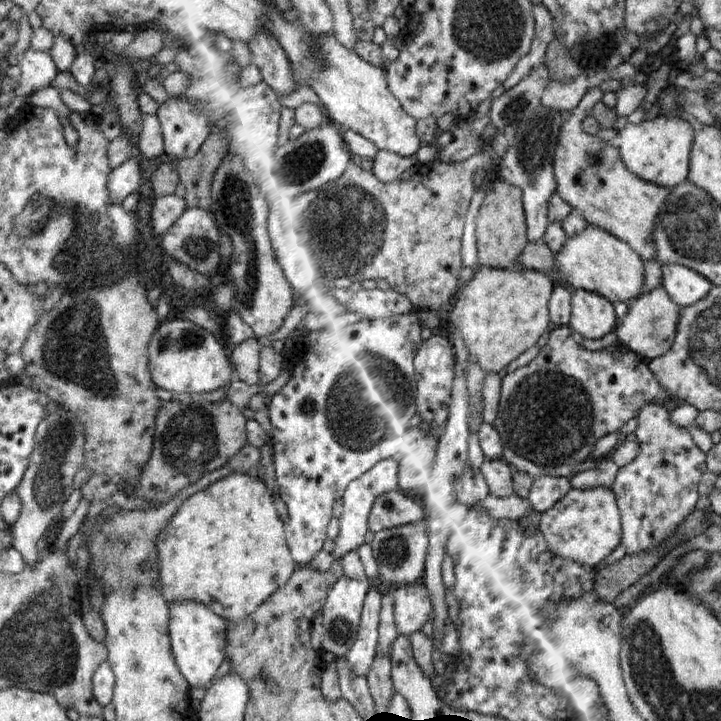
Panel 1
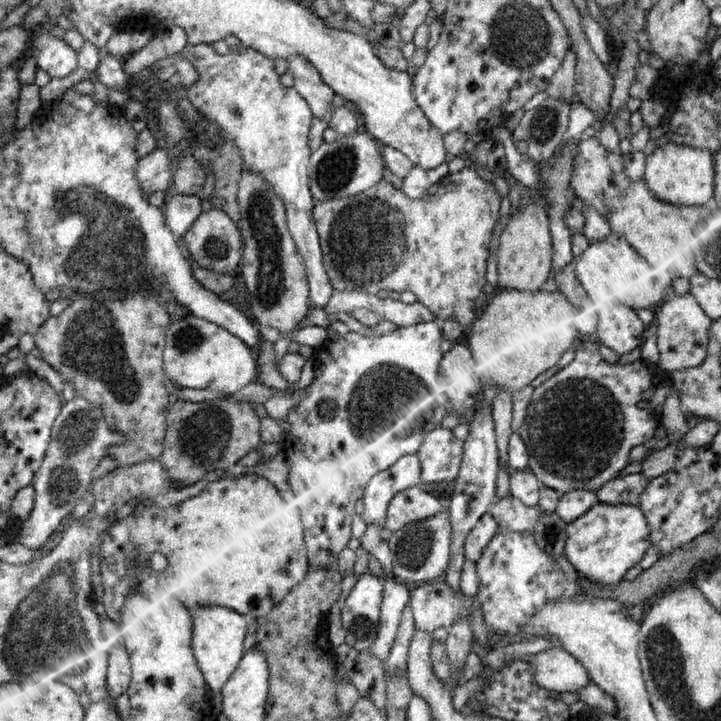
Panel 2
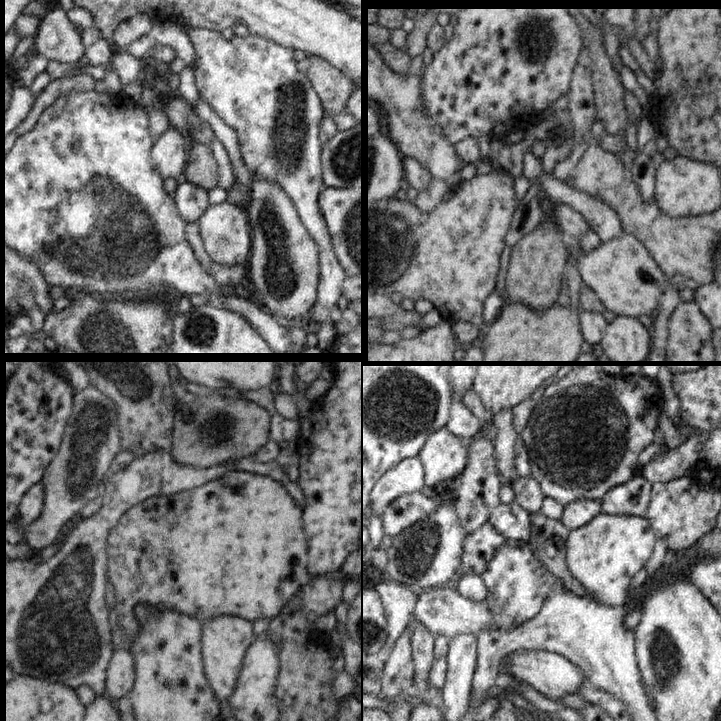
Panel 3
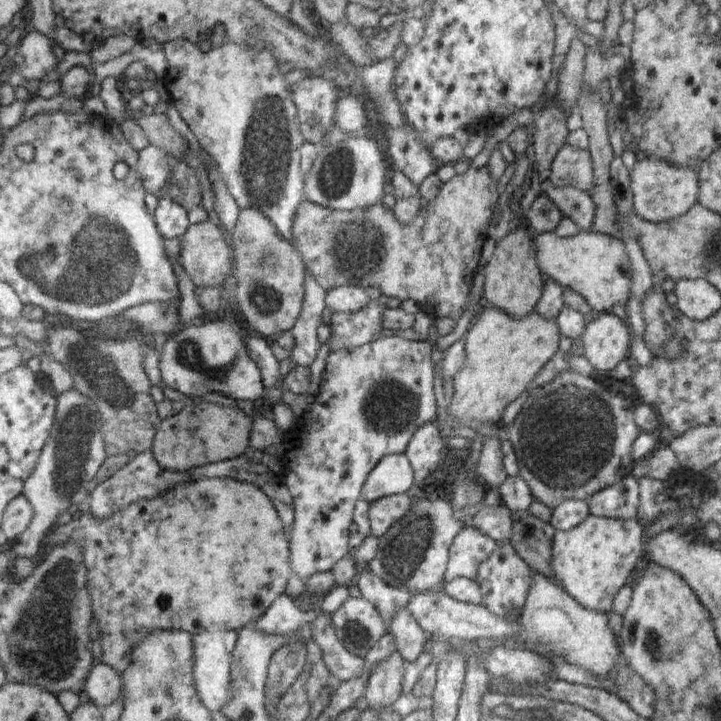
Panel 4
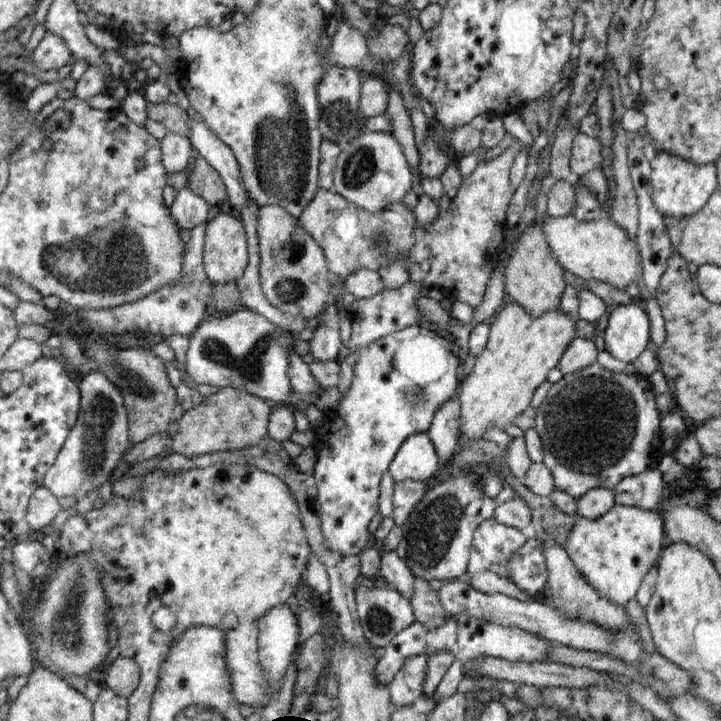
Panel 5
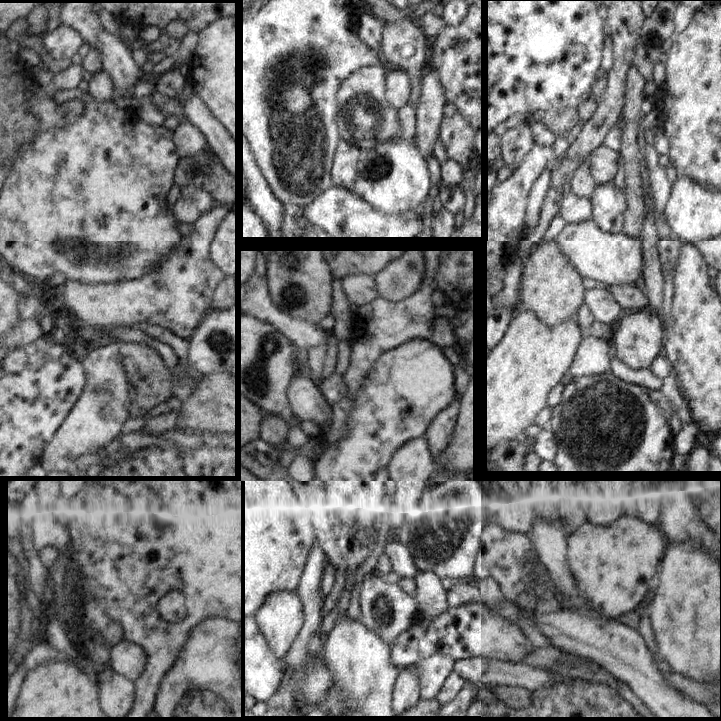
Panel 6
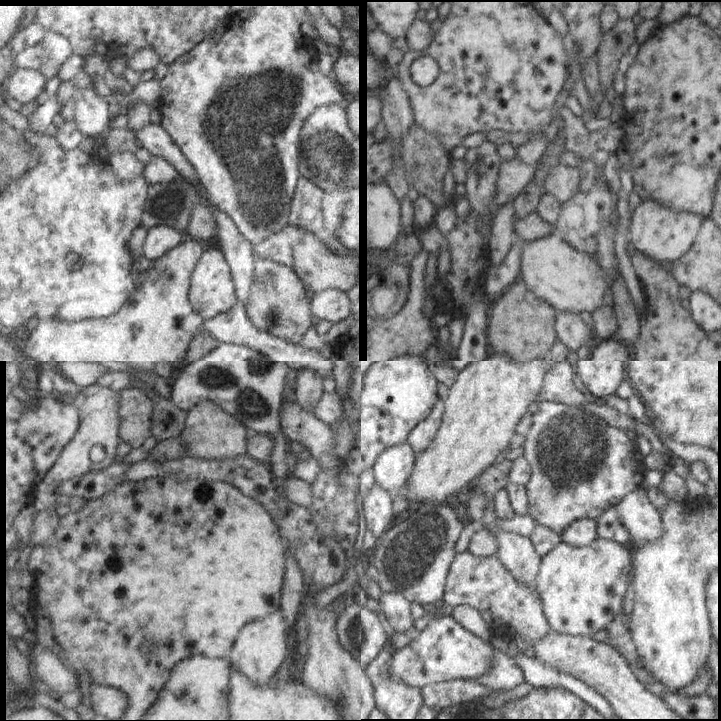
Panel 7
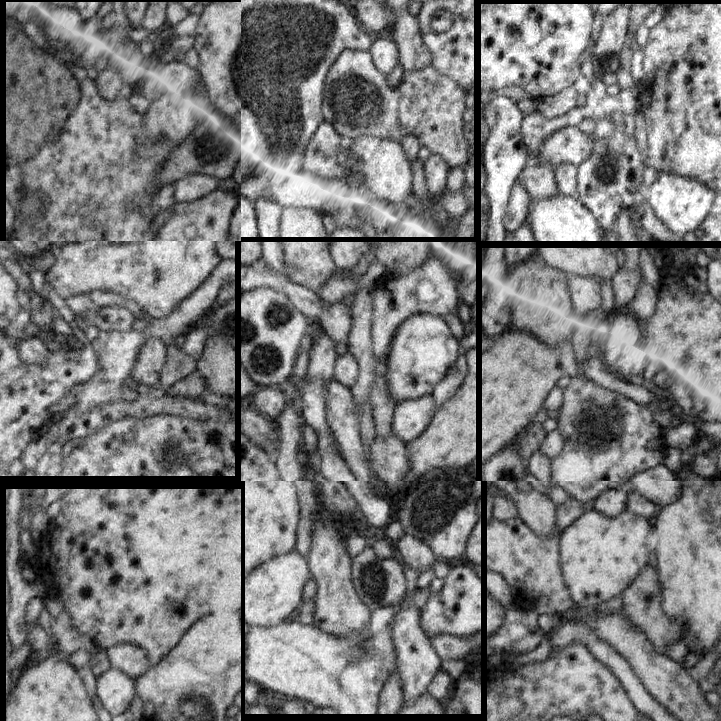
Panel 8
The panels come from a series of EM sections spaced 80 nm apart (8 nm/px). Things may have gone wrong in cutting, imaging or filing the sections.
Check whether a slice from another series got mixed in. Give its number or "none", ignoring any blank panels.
none

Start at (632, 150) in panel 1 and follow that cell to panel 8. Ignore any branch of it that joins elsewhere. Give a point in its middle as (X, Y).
(682, 204)

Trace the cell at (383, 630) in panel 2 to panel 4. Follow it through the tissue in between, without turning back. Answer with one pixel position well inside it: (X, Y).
(388, 600)

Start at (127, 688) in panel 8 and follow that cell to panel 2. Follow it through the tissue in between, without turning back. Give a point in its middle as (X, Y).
(102, 720)

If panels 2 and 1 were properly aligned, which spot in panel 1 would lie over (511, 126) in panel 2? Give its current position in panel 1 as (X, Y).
(485, 113)

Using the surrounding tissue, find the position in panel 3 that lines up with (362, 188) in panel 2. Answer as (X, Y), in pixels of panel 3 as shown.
(372, 194)

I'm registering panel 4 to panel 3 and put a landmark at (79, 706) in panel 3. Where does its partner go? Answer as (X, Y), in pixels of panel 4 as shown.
(63, 716)

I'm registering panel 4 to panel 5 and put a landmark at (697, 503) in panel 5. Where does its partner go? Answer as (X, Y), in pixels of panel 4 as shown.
(676, 517)

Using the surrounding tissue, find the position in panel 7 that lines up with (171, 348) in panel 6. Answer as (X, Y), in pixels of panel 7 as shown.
(154, 386)

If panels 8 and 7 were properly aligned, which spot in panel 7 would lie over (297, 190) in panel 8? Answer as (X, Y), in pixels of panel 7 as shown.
(274, 247)

